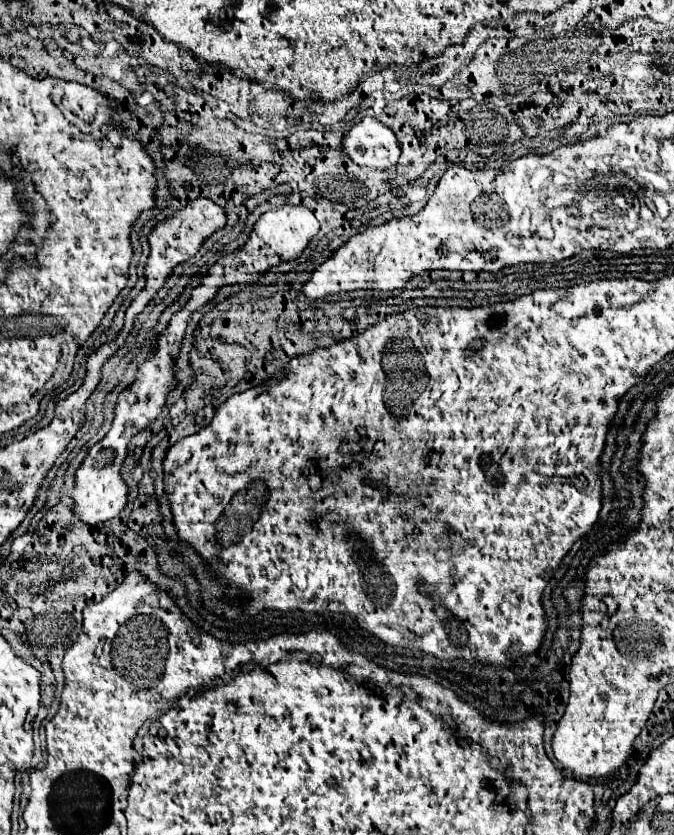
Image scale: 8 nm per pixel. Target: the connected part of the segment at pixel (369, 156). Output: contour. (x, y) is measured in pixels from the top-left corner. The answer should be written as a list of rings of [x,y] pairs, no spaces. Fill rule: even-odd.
[[[366,116],[350,126],[342,138],[342,152],[358,166],[386,170],[400,158],[400,146],[394,132],[380,120]]]

